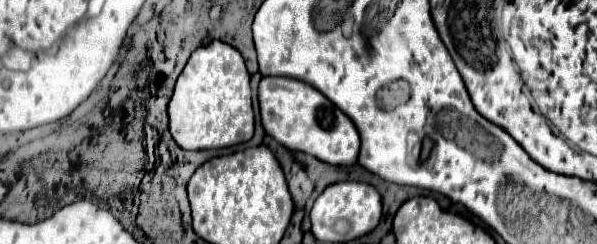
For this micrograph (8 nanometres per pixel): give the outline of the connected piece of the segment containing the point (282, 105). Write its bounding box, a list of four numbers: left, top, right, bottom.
[258,78,360,166]

